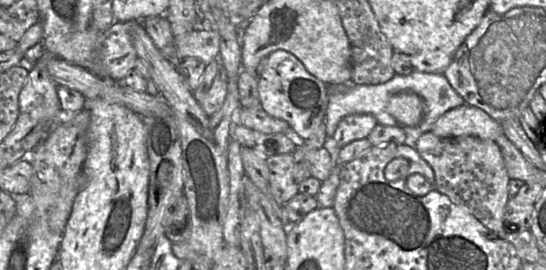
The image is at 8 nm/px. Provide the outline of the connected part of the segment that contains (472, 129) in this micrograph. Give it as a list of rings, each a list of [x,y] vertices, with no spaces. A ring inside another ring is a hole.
[[[463,104],[442,114],[430,132],[440,138],[473,136],[496,141],[503,134],[503,129],[500,122],[483,110]]]

